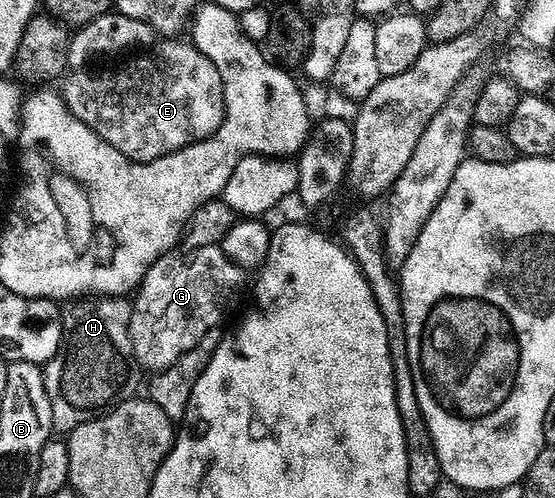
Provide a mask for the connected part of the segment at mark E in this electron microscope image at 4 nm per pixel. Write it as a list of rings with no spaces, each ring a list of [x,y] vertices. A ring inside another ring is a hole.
[[[165,38],[160,42],[154,43],[152,46],[146,47],[144,50],[138,51],[136,54],[129,54],[125,57],[126,60],[121,60],[118,64],[113,64],[110,68],[101,68],[98,72],[87,72],[89,70],[73,70],[68,73],[60,81],[61,88],[59,87],[59,95],[64,100],[66,107],[69,108],[69,113],[74,116],[79,122],[83,122],[91,130],[95,130],[95,134],[99,134],[99,138],[103,138],[103,142],[107,142],[111,146],[115,146],[115,150],[119,150],[119,154],[123,154],[132,160],[139,162],[151,162],[160,156],[171,154],[175,150],[179,150],[188,144],[194,144],[196,140],[206,140],[216,132],[218,126],[221,125],[221,119],[225,117],[225,99],[223,98],[223,86],[219,78],[219,70],[211,61],[200,52],[198,48],[194,48],[192,43],[186,42],[185,44],[181,38]]]

